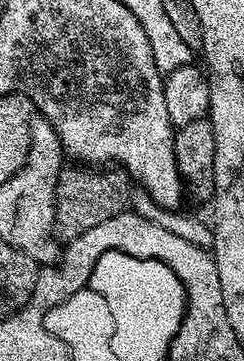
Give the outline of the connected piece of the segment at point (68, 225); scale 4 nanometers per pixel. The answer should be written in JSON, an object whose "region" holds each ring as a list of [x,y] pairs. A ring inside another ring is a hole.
{"region":[[[77,164],[71,166],[60,171],[55,193],[54,233],[64,243],[72,242],[89,232],[89,228],[97,228],[97,224],[105,224],[105,220],[113,220],[113,216],[124,213],[128,209],[133,189],[130,175],[121,168],[107,168],[104,169],[107,171],[101,172],[99,168]]]}

